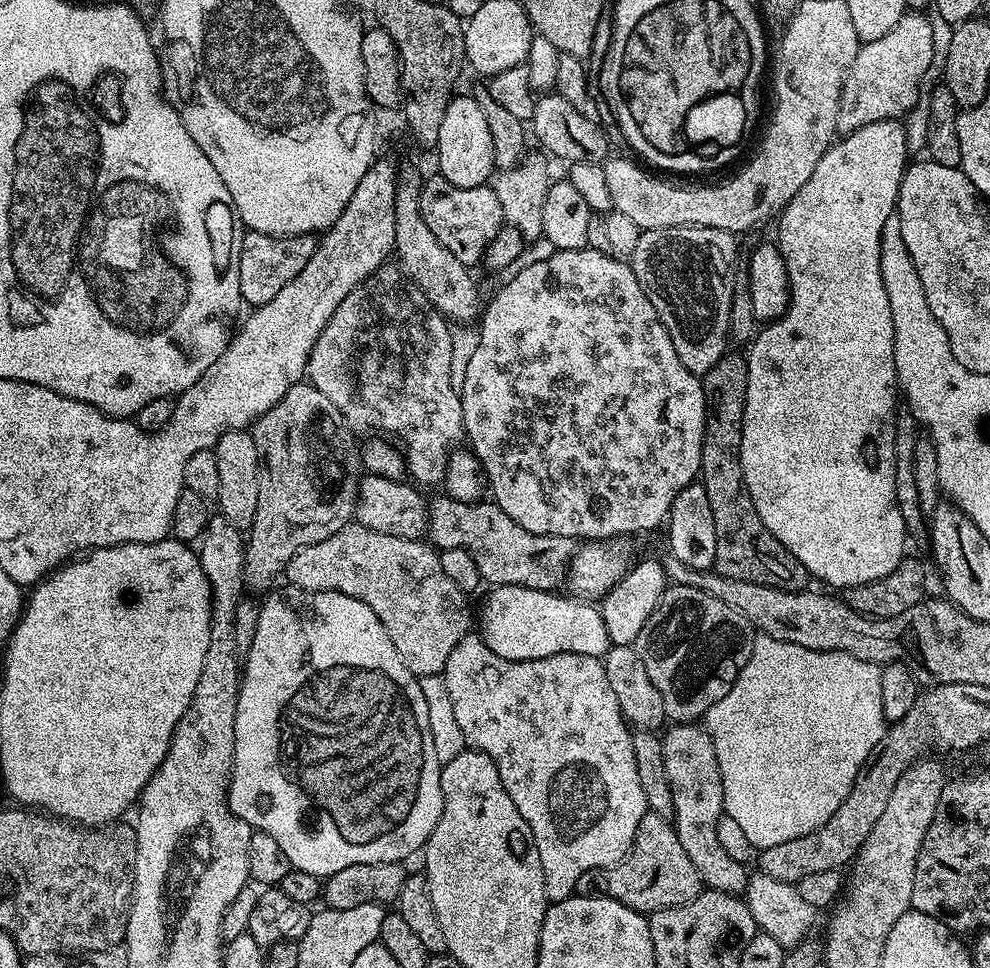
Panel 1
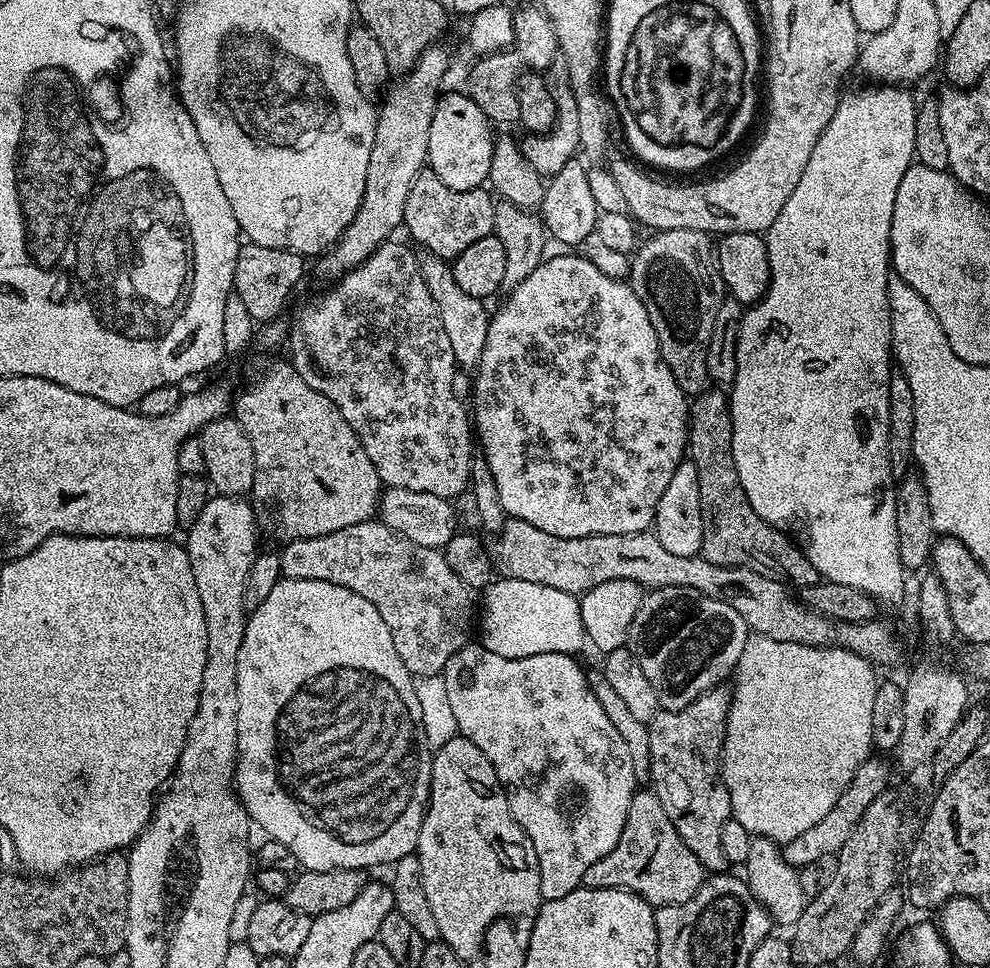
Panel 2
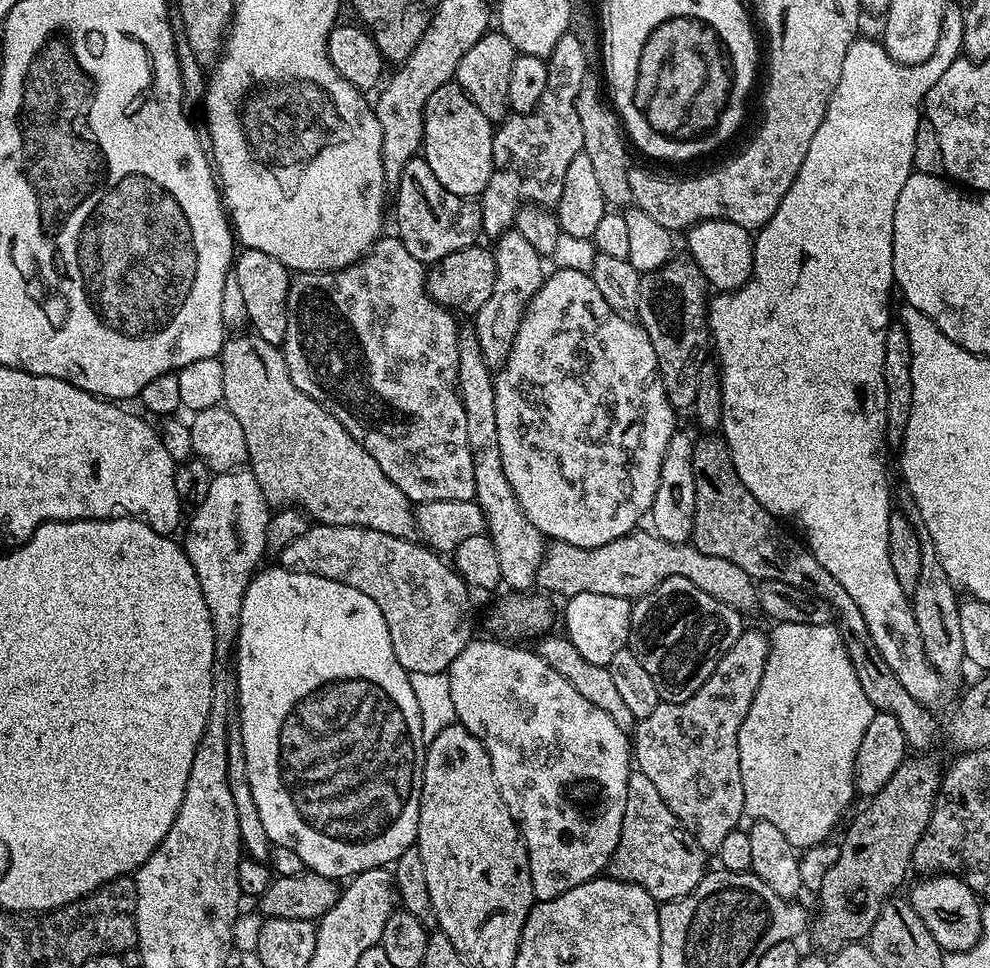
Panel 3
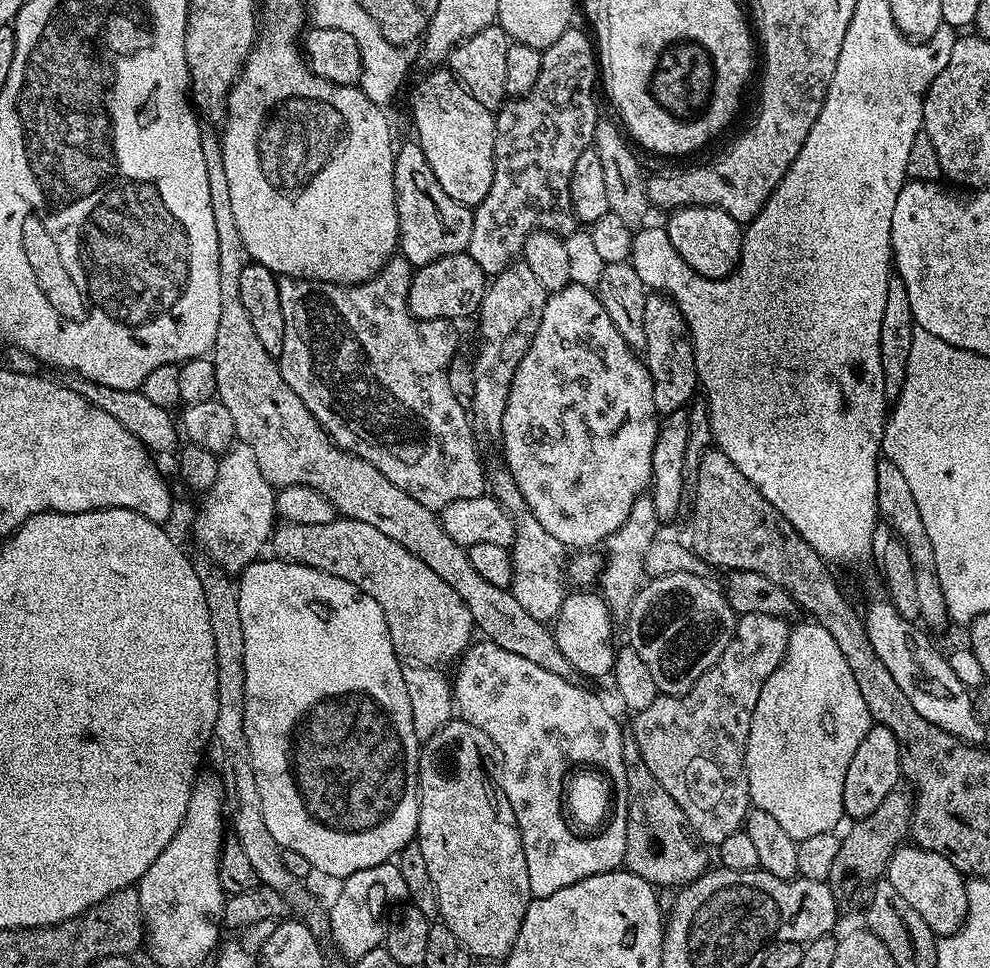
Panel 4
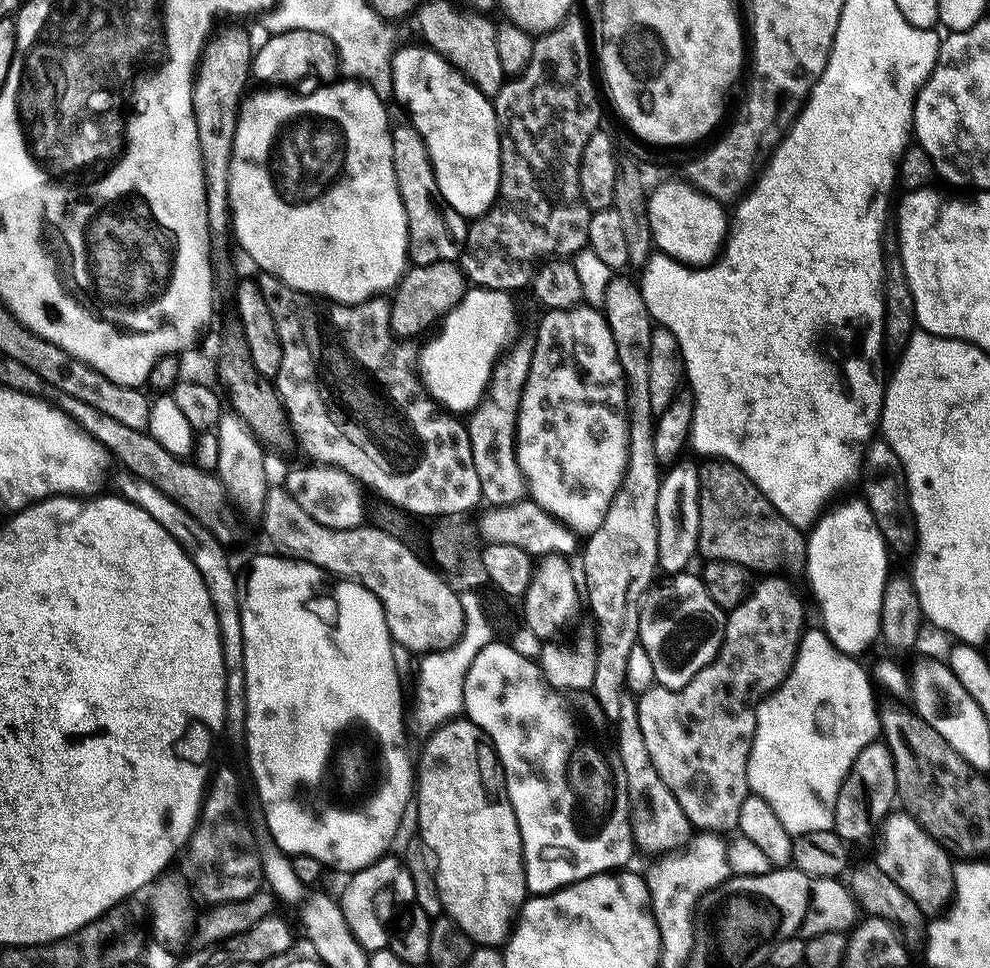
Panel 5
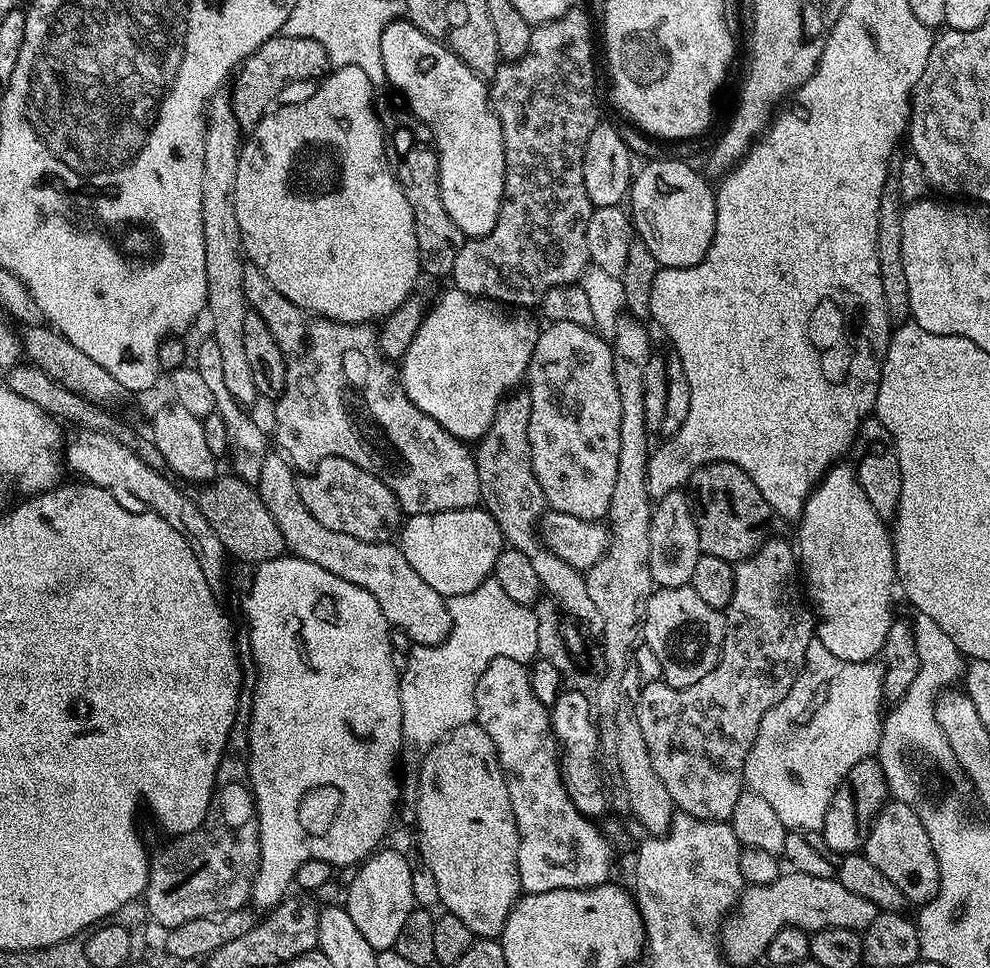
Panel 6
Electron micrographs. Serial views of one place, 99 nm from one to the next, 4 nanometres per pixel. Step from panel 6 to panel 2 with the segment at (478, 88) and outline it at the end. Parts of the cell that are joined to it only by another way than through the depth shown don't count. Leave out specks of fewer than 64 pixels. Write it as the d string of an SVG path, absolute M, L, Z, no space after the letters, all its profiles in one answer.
M445 91L437 99L434 118L430 122L430 146L427 163L446 186L454 190L470 190L481 187L487 181L494 132L487 116L482 114L472 97L460 92Z

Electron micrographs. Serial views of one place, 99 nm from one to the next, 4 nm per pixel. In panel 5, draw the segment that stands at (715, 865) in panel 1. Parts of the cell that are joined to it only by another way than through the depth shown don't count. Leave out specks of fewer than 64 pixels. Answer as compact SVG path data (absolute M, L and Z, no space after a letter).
M780 574L765 575L751 594L732 611L724 622L724 641L718 654L705 668L698 670L690 682L681 688L653 686L639 693L636 700L638 726L642 726L642 738L646 738L646 750L654 770L662 782L670 786L670 794L678 798L678 806L700 832L728 834L736 828L742 802L750 795L748 787L748 759L752 739L756 733L756 705L769 692L775 690L788 676L796 660L800 637L806 631L804 604L800 596Z

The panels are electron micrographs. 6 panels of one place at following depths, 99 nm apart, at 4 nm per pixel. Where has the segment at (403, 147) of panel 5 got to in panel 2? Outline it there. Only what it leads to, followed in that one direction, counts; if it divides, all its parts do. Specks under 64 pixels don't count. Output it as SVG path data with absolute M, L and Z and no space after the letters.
M421 170L410 186L410 198L406 198L403 227L433 256L455 258L468 246L494 232L494 214L497 205L491 191L483 187L470 190L454 190L431 170Z

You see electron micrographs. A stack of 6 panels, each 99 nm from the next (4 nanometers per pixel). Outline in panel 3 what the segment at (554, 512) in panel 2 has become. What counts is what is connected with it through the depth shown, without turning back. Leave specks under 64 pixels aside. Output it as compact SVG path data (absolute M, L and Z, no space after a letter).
M556 268L552 273L545 275L544 285L538 290L538 294L534 294L534 298L528 304L528 309L524 312L522 322L518 326L518 334L512 343L510 354L506 358L506 362L495 373L494 383L496 389L494 390L494 418L498 426L498 450L502 450L502 470L506 470L506 478L510 481L510 490L514 490L514 494L518 498L518 502L522 506L522 510L526 514L526 518L530 518L530 522L534 522L534 526L538 526L540 533L549 541L555 542L561 540L562 542L570 542L570 546L582 546L583 548L593 548L594 546L606 546L606 542L614 542L618 538L627 536L629 532L637 527L636 524L640 519L647 517L652 510L652 503L654 502L654 494L658 494L658 486L660 485L660 475L662 474L662 458L666 454L666 446L670 446L670 438L678 431L678 424L676 424L676 416L678 416L677 409L672 407L671 402L666 398L666 390L664 383L660 377L658 370L658 358L654 354L654 346L650 342L650 338L644 333L643 328L635 319L628 316L620 316L612 309L606 302L606 298L602 298L602 294L598 290L598 286L594 286L591 275L586 272L579 272L578 270L566 270L565 268Z

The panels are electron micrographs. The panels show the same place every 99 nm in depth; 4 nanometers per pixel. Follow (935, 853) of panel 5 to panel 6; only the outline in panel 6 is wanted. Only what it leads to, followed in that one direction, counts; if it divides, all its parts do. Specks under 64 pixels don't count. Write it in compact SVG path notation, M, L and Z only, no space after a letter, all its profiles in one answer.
M893 799L885 803L876 819L872 821L872 828L862 849L862 855L870 858L898 890L902 890L905 901L923 906L930 903L940 889L940 871L938 858L934 854L934 846L930 846L930 834L926 834L926 826L918 818L915 807L903 804Z

